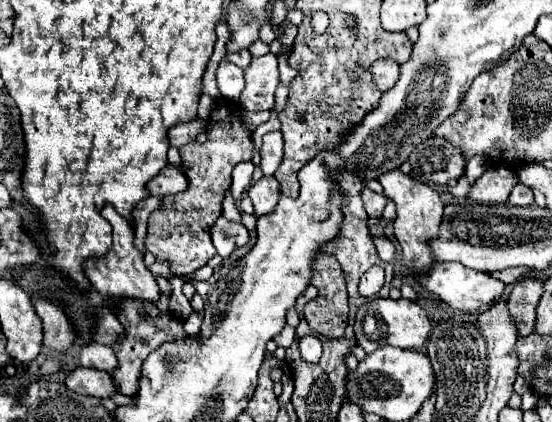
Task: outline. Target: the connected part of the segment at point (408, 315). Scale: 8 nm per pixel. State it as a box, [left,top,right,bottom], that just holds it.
[355,298,431,354]

